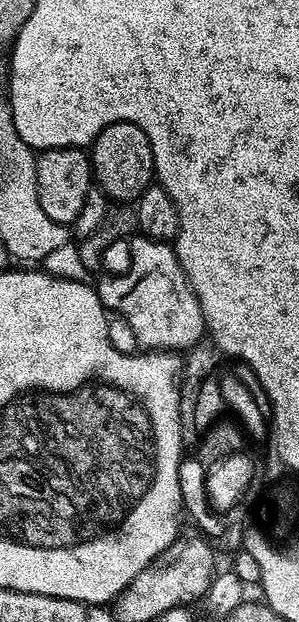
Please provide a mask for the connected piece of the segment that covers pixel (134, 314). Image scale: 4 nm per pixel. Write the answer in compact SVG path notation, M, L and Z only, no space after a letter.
M143 235L133 236L131 241L132 262L128 270L101 279L98 284L100 302L113 314L124 313L129 331L140 344L137 346L148 351L191 349L205 336L204 316L188 276L176 258L175 248L169 242L151 241Z

